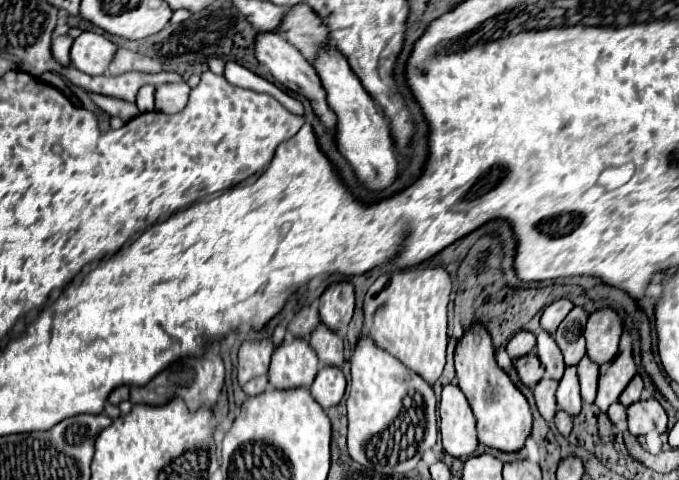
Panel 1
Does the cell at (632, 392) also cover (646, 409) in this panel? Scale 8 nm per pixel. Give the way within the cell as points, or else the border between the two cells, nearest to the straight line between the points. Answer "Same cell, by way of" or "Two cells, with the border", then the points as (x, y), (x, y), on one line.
Two cells, with the border (626, 409), (629, 406), (632, 406), (633, 404), (639, 402), (639, 400), (641, 399)

